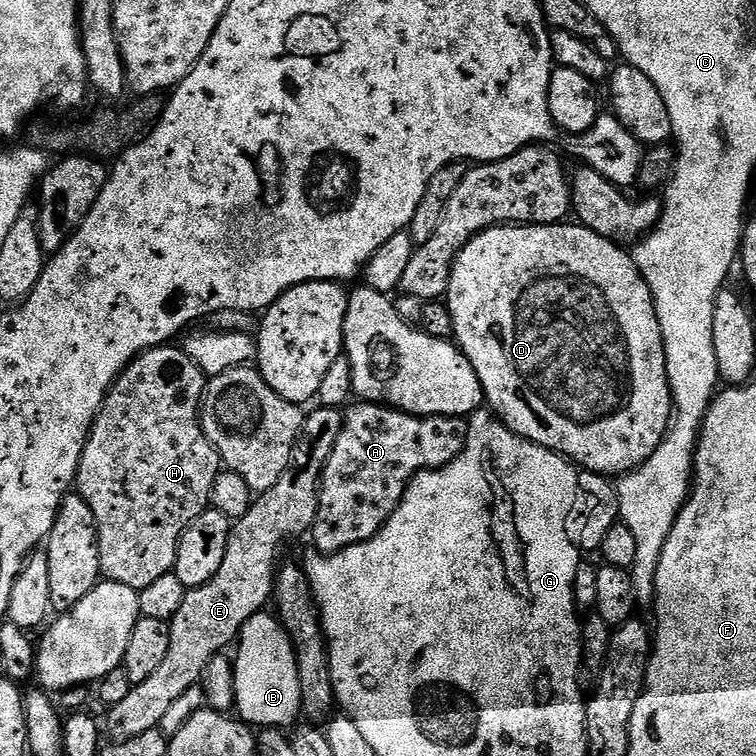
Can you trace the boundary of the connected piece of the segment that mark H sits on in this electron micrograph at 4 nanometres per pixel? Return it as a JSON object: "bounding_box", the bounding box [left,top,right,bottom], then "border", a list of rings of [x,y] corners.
{"bounding_box":[75,346,222,590],"border":[[[161,346],[152,348],[149,352],[141,352],[122,375],[112,384],[108,396],[104,400],[100,411],[96,413],[96,420],[92,424],[92,432],[88,436],[86,446],[82,450],[82,458],[76,475],[75,491],[84,499],[86,506],[94,510],[94,522],[98,530],[100,543],[100,575],[105,581],[130,586],[137,590],[150,586],[162,574],[173,571],[176,566],[176,555],[180,545],[180,535],[204,512],[209,511],[212,502],[214,482],[220,477],[222,465],[220,455],[214,445],[204,436],[204,428],[200,424],[200,406],[204,402],[206,377],[204,371],[184,352],[180,346]]]}

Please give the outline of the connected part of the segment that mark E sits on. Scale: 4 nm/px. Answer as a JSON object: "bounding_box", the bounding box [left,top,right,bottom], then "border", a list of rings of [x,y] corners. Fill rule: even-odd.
{"bounding_box":[106,406,344,742],"border":[[[323,406],[317,407],[317,412],[308,412],[304,418],[304,427],[300,429],[300,436],[296,440],[296,445],[292,448],[292,461],[289,462],[288,468],[282,474],[282,478],[278,478],[278,482],[274,482],[274,486],[270,486],[270,490],[259,493],[252,501],[252,508],[247,512],[240,520],[235,521],[232,524],[232,533],[228,539],[228,545],[226,546],[226,558],[222,558],[222,566],[218,566],[218,574],[214,574],[214,578],[210,578],[210,582],[206,582],[201,588],[190,588],[185,591],[184,601],[182,606],[178,606],[178,614],[174,614],[174,618],[170,622],[172,625],[172,633],[170,634],[170,650],[166,653],[166,658],[158,666],[158,670],[154,670],[154,674],[150,674],[150,678],[146,678],[146,682],[141,684],[133,684],[130,694],[126,694],[125,700],[118,702],[117,704],[111,705],[107,709],[108,712],[108,728],[106,724],[106,732],[112,735],[113,741],[119,742],[121,740],[129,740],[134,738],[138,734],[146,734],[147,732],[154,732],[160,728],[162,718],[166,718],[167,712],[170,710],[170,706],[174,706],[174,702],[178,702],[178,698],[182,698],[182,694],[186,694],[186,690],[197,687],[201,683],[200,679],[204,676],[204,671],[208,668],[208,663],[223,650],[224,647],[235,645],[236,637],[240,635],[242,626],[248,621],[251,616],[258,614],[259,612],[265,611],[266,605],[264,604],[273,599],[274,589],[276,587],[276,578],[274,573],[277,571],[278,565],[281,563],[280,560],[280,547],[287,542],[291,536],[300,536],[309,531],[316,517],[316,511],[320,505],[320,494],[318,491],[318,485],[320,483],[320,475],[324,472],[326,462],[330,458],[330,454],[334,450],[334,444],[338,442],[338,434],[342,434],[342,426],[344,425],[344,416],[342,415],[341,409],[339,408],[326,408]]]}

